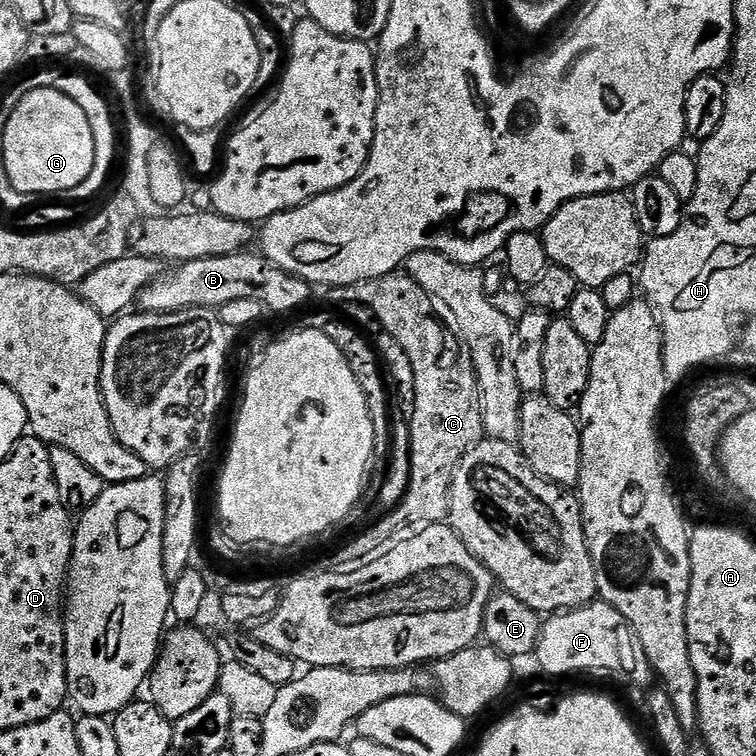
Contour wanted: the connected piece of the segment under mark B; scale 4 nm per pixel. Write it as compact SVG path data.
M245 250L243 252L235 252L234 254L226 254L225 256L219 256L218 258L198 258L197 260L191 260L185 264L173 267L173 272L169 274L161 275L159 280L154 280L150 286L146 286L143 291L140 292L138 297L138 308L141 312L177 312L183 308L211 308L213 310L219 310L222 306L226 306L226 302L234 302L238 298L254 298L258 302L262 302L265 309L269 313L272 312L292 312L295 308L300 308L308 300L308 292L310 292L310 285L306 283L302 278L298 278L294 274L290 274L286 270L282 270L274 262L270 262L259 251Z

